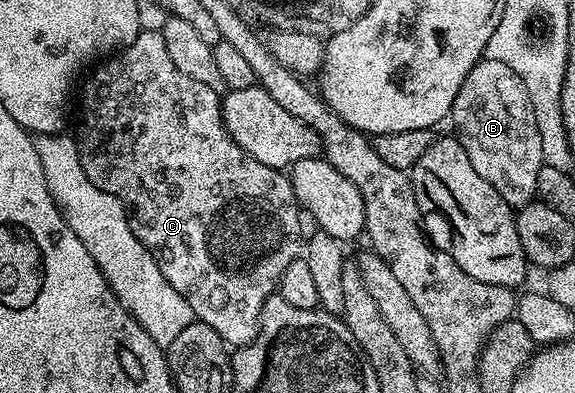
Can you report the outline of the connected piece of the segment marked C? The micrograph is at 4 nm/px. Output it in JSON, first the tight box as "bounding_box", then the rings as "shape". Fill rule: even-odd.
{"bounding_box":[78,29,302,348],"shape":[[[141,29],[140,35],[130,45],[123,47],[122,52],[115,56],[101,61],[91,74],[92,79],[85,84],[84,95],[80,98],[81,126],[80,134],[78,133],[80,159],[82,168],[86,168],[86,176],[90,176],[90,180],[102,194],[114,196],[116,201],[124,205],[133,239],[148,251],[162,276],[170,280],[170,288],[174,288],[180,294],[180,298],[186,300],[189,311],[199,321],[210,324],[210,328],[214,328],[214,332],[222,336],[228,347],[239,348],[250,344],[260,331],[260,313],[266,300],[270,295],[277,293],[280,278],[286,272],[286,268],[290,268],[294,259],[301,257],[302,254],[302,239],[298,228],[300,207],[296,205],[291,177],[283,170],[275,170],[261,164],[254,160],[254,156],[238,148],[238,144],[224,127],[224,117],[220,111],[221,95],[214,88],[202,84],[202,80],[190,80],[186,72],[178,72],[174,60],[170,60],[170,51],[166,49],[166,40],[159,29]]]}

